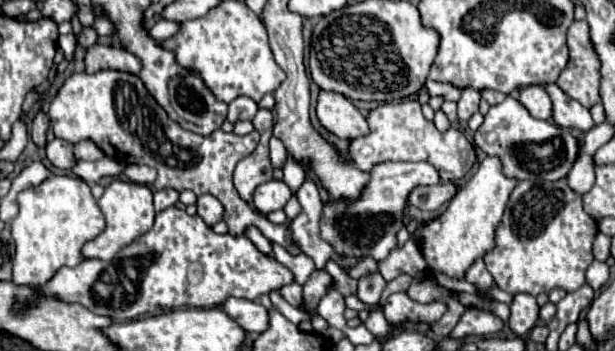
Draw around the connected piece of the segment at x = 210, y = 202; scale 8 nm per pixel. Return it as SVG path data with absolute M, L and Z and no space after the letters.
M202 194L202 196L198 196L196 206L198 206L198 216L200 216L202 220L206 220L206 224L214 226L218 220L222 220L224 208L222 208L222 204L218 202L218 198L214 198L212 194Z

